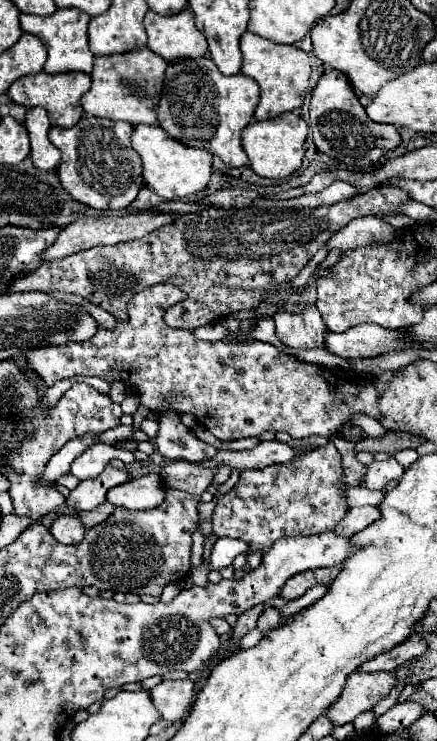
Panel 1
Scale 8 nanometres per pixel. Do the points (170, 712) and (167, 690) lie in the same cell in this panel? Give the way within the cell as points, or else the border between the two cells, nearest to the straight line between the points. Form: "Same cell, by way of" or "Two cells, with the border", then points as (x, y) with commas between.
Same cell, by way of (172, 701)

